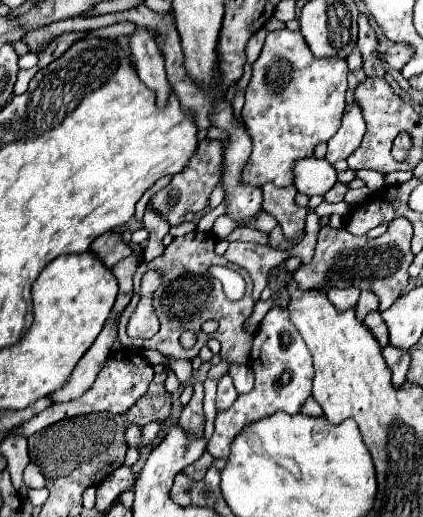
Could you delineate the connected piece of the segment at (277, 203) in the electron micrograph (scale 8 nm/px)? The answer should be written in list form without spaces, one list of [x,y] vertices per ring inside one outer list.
[[[265,184],[261,188],[263,188],[263,210],[279,222],[289,242],[297,242],[297,238],[301,238],[305,230],[307,208],[295,204],[295,194],[297,194],[295,186],[277,188],[273,184]]]

